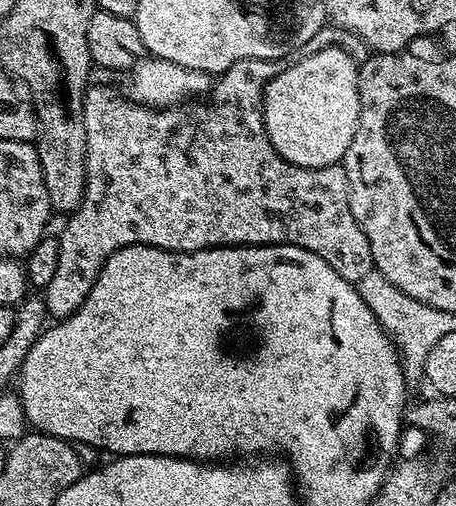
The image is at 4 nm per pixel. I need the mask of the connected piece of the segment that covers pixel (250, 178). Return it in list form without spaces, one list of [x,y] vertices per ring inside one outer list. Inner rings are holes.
[[[286,57],[273,60],[261,60],[260,58],[237,60],[237,64],[230,66],[224,74],[218,75],[206,100],[188,100],[162,108],[148,106],[130,96],[124,96],[122,93],[119,95],[111,86],[88,85],[87,93],[83,95],[83,115],[85,116],[85,132],[87,133],[85,196],[77,209],[64,221],[67,223],[64,224],[63,231],[58,231],[57,234],[59,239],[57,268],[53,280],[49,280],[49,284],[45,287],[47,312],[52,319],[62,320],[73,316],[73,312],[77,312],[77,308],[81,308],[81,304],[85,304],[85,300],[89,296],[101,268],[105,268],[109,256],[113,256],[126,246],[156,246],[162,250],[176,250],[190,254],[194,250],[208,250],[214,246],[296,246],[321,256],[321,260],[325,260],[325,264],[329,264],[329,268],[333,268],[333,272],[337,272],[337,276],[341,276],[345,280],[358,284],[362,278],[369,276],[369,272],[375,269],[375,261],[373,260],[373,252],[369,248],[369,240],[365,236],[365,232],[361,232],[361,224],[357,224],[357,220],[353,216],[353,208],[349,204],[349,188],[347,187],[345,168],[342,164],[336,164],[320,170],[310,170],[309,168],[301,168],[292,162],[286,162],[275,151],[265,132],[263,90],[288,64]]]

